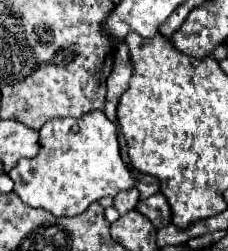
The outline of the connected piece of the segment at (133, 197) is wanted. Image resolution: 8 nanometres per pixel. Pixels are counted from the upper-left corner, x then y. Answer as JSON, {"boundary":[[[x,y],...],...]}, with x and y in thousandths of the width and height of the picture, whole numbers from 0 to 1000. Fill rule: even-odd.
{"boundary":[[[579,749],[579,757],[544,757],[544,765],[518,765],[509,789],[500,789],[500,829],[509,829],[526,853],[553,853],[553,845],[588,837],[605,789],[614,789],[614,765],[605,765],[596,749]]]}

